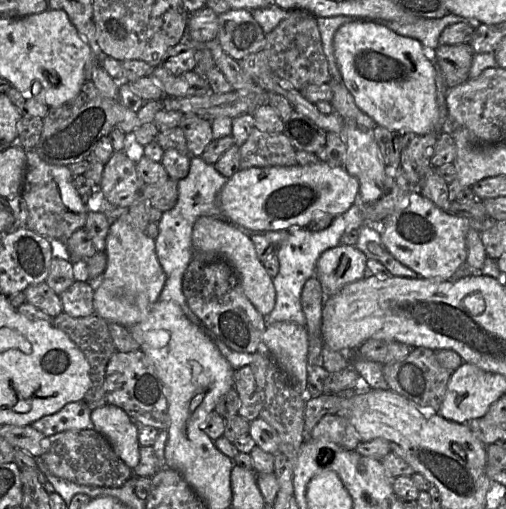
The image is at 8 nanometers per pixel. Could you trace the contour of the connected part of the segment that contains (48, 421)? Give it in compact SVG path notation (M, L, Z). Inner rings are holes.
M83 401L70 402L58 412L34 421L31 426L47 437L67 430L94 429L91 413Z

